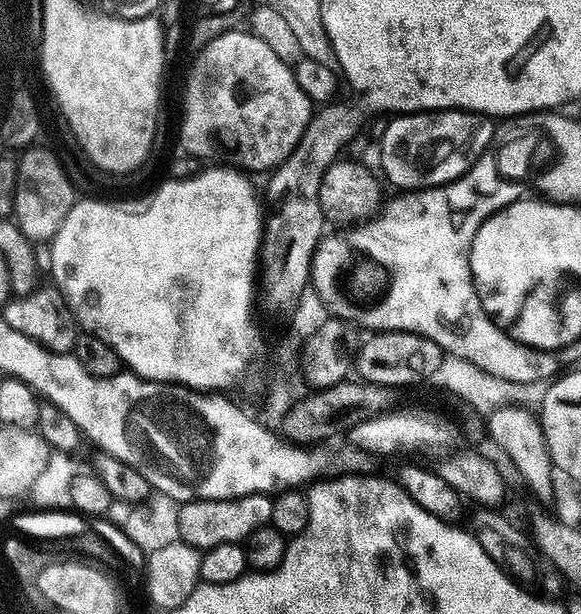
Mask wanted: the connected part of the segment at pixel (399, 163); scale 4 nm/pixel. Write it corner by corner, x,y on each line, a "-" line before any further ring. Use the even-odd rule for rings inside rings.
428,110
417,114
399,114
387,122
390,123
382,130
382,147
378,150
378,158
382,161
380,174
387,183
390,181
392,185
399,186
397,189
402,192
443,186
445,182
459,178
485,152
494,139
496,129
495,123
487,115
474,114
470,110

